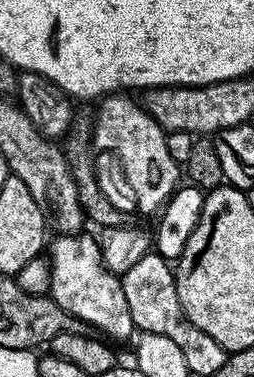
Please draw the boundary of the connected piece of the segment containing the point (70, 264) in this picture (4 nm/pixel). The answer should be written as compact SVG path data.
M76 234L74 236L56 235L49 244L49 259L51 263L51 290L50 297L57 302L57 306L61 306L61 310L65 310L68 316L76 316L80 325L87 326L92 324L108 341L132 339L131 332L136 331L133 322L133 314L129 314L129 302L125 302L125 290L123 289L123 281L114 272L110 272L103 264L101 258L101 250L99 249L99 241L94 235Z

